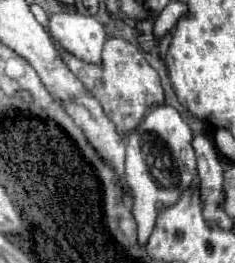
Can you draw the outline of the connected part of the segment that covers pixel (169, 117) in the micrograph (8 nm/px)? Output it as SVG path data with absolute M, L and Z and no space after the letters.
M155 106L143 118L143 122L127 134L127 162L125 180L133 194L133 216L137 222L139 244L143 246L155 226L157 204L171 206L177 202L181 190L191 186L195 172L195 154L191 148L193 132L183 122L181 114L171 106Z

